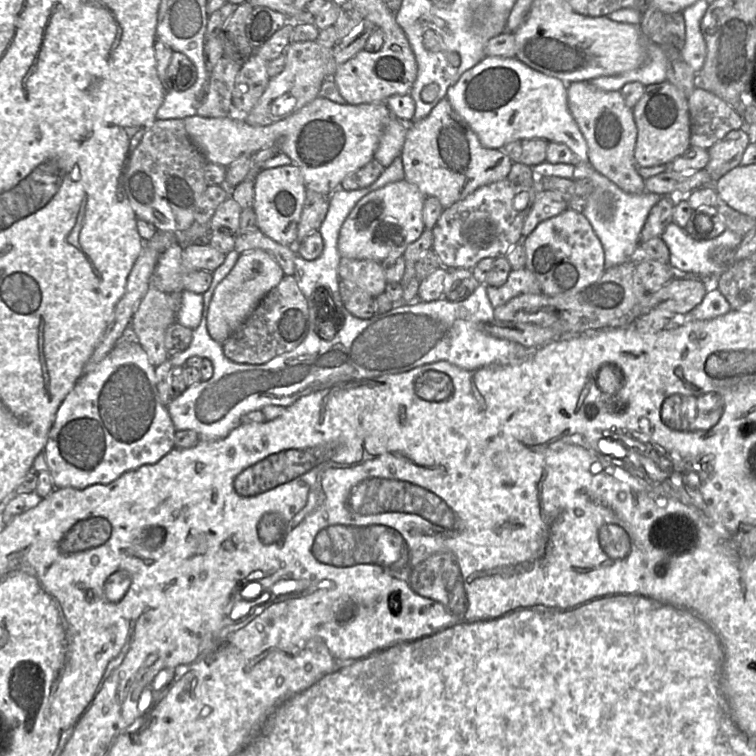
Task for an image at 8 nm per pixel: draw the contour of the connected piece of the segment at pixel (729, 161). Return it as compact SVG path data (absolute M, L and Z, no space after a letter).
M743 128L731 130L708 149L709 161L705 167L712 182L716 182L734 167L740 165L743 153L754 133Z

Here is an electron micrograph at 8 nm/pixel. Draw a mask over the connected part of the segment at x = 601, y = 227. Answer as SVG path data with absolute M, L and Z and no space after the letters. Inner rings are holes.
M544 161L534 165L532 167L532 172L537 178L557 176L569 179L589 178L592 181L594 191L586 196L586 204L582 213L590 222L603 247L605 269L609 269L630 260L630 255L640 242L640 233L649 212L653 206L663 198L662 195L647 191L640 194L627 193L598 173L590 165L578 164L575 166L566 163L551 164ZM607 194L611 197L612 211L610 216L604 217L602 215L602 205L605 203L605 196Z

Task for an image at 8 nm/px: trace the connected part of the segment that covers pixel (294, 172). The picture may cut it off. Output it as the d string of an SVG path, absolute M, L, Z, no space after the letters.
M282 165L260 169L254 178L253 210L256 215L256 226L272 240L285 245L297 244L297 227L300 220L306 186L298 166Z

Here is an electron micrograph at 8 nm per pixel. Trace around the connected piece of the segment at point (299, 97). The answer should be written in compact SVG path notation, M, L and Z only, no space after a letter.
M316 41L290 43L285 48L286 63L283 71L269 79L268 85L250 112L245 122L252 126L266 126L280 121L318 97L326 79L327 65L333 58L333 48L326 48Z

